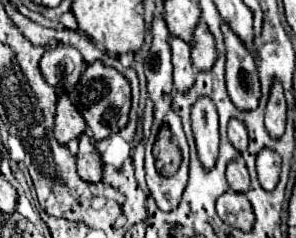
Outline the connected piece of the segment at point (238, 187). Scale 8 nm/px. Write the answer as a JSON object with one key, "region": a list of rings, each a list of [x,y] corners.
{"region":[[[231,162],[227,166],[227,182],[229,182],[229,186],[235,192],[245,194],[249,190],[249,174],[247,174],[247,168],[243,164],[239,164],[239,162]]]}

